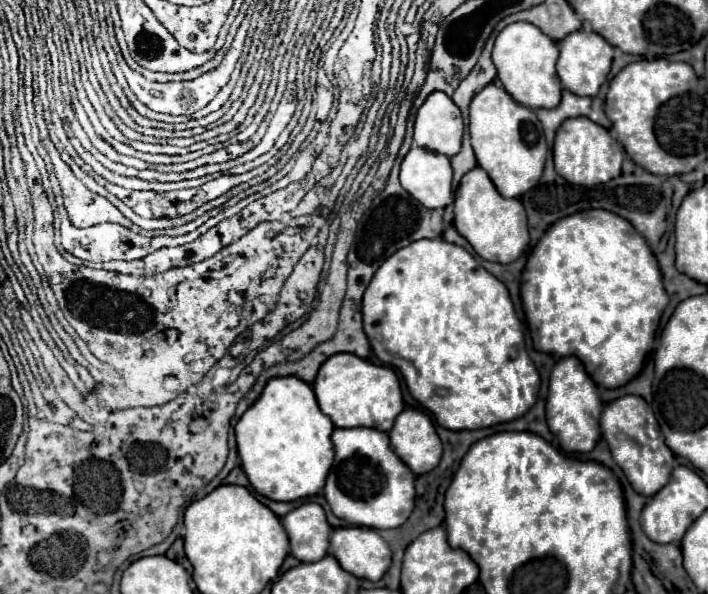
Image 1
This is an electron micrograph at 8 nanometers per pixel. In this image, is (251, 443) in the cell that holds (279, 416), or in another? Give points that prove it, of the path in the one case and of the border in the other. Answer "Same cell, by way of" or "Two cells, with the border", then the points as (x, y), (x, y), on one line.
Same cell, by way of (261, 436)

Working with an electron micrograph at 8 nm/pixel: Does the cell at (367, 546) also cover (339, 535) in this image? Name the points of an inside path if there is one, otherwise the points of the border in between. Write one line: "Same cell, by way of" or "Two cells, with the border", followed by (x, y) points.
Same cell, by way of (353, 540)

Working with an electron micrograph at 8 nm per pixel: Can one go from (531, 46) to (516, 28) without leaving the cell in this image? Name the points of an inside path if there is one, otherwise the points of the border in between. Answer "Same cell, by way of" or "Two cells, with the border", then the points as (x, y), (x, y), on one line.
Same cell, by way of (525, 36)

